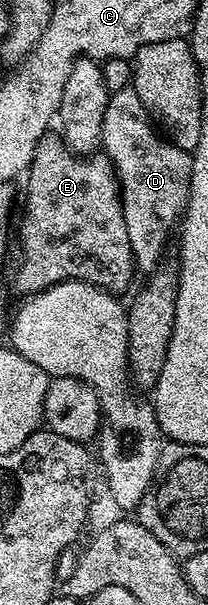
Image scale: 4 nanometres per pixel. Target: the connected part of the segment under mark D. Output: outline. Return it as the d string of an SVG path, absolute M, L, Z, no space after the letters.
M134 86L108 94L101 151L111 160L119 178L125 229L129 233L136 268L143 273L157 271L164 262L171 230L174 227L176 230L187 210L191 196L192 152L177 149L177 145L160 134L145 105L141 105L141 97L137 97Z

